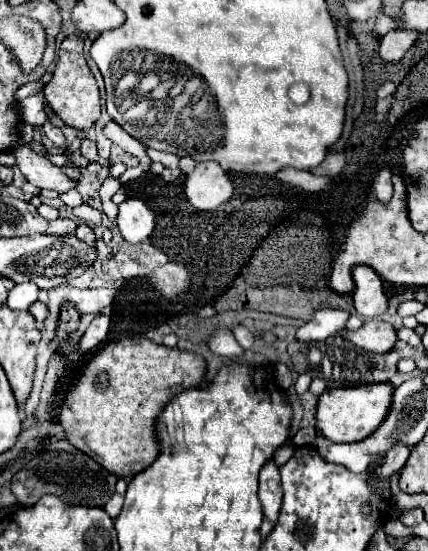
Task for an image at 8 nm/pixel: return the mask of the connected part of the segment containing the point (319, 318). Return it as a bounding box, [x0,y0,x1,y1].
[297,309,351,343]

